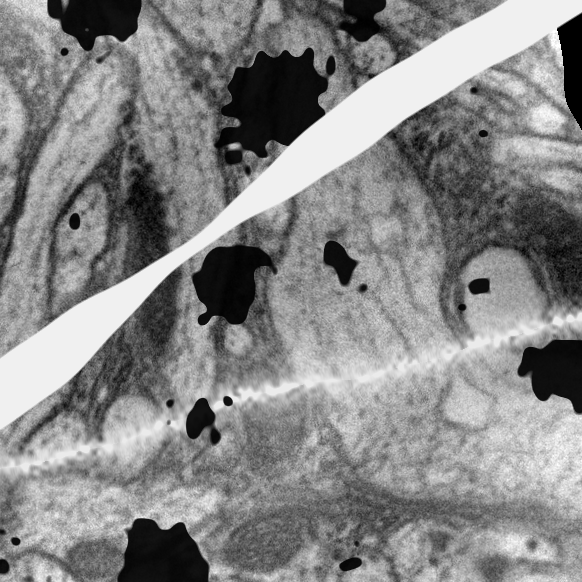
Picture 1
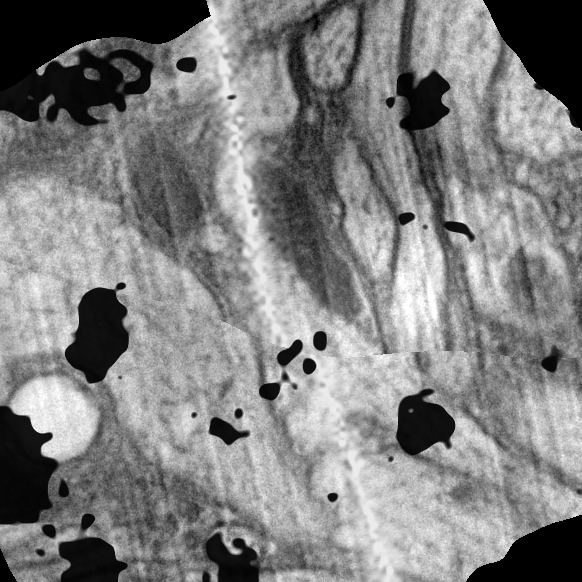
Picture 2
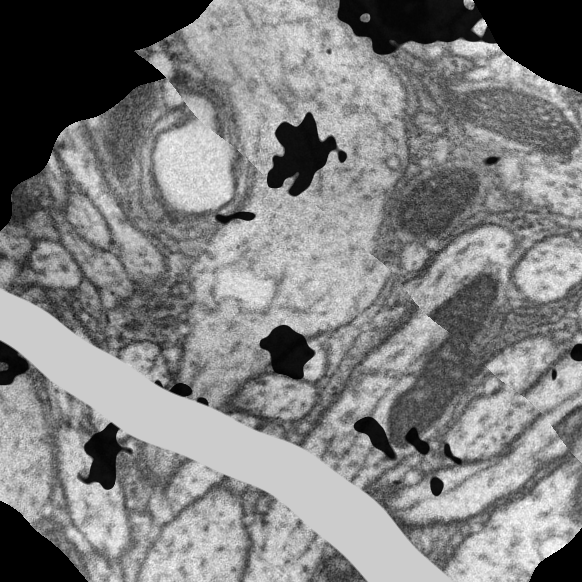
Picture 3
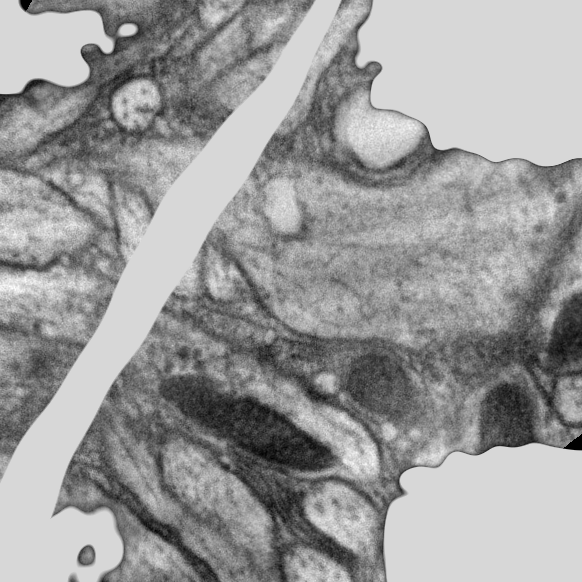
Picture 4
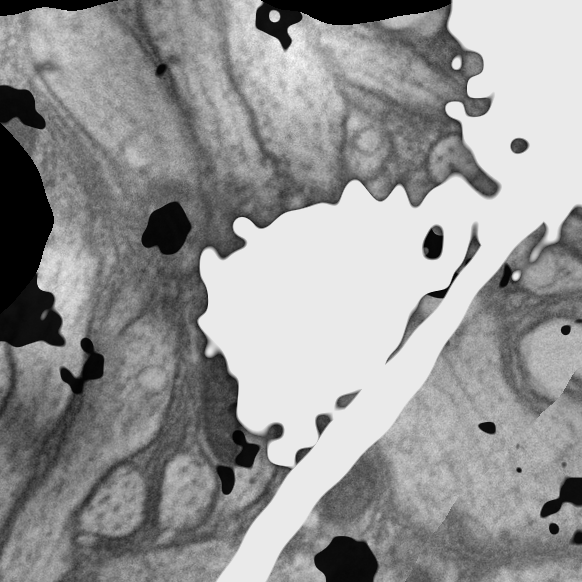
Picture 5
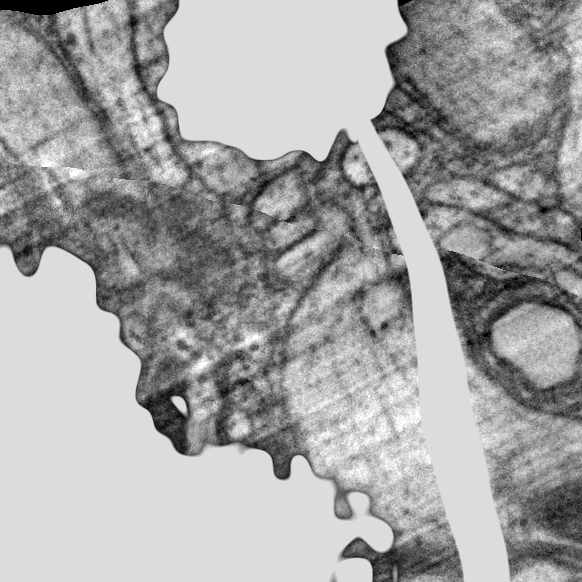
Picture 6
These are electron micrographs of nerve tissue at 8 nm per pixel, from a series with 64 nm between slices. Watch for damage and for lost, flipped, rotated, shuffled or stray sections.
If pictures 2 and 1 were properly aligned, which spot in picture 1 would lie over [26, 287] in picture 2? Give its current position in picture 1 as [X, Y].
[477, 414]

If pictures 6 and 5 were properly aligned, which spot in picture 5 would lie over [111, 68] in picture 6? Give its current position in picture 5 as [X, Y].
[203, 68]

